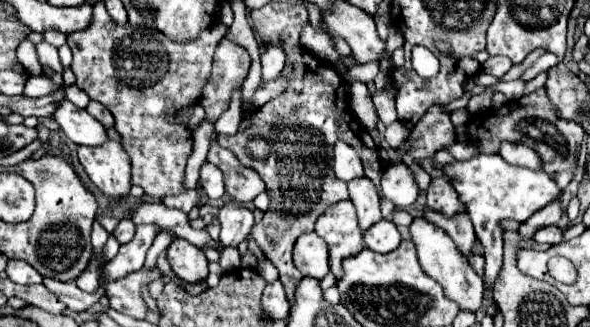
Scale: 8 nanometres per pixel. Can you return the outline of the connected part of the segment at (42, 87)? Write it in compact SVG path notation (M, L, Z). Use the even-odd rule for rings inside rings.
M41 75L41 77L31 77L27 81L27 87L25 87L25 95L29 97L39 97L39 95L49 95L51 91L57 91L59 87L53 85L53 81L49 81L49 77Z

